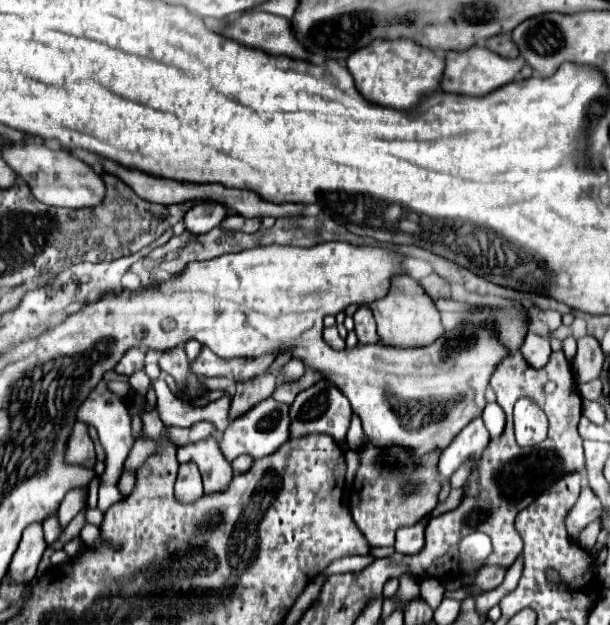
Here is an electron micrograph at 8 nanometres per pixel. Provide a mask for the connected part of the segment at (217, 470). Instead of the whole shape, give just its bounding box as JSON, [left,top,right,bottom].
[178,435,234,493]

